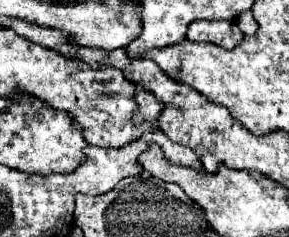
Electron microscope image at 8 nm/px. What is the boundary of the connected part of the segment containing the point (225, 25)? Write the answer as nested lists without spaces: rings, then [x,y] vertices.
[[[194,21],[188,27],[188,39],[208,41],[224,49],[232,49],[242,41],[244,33],[238,29],[236,21]]]

